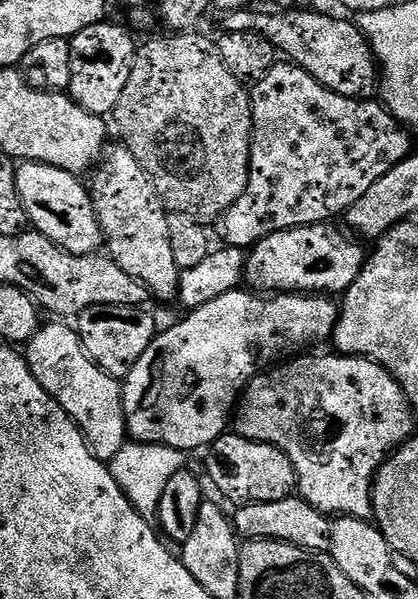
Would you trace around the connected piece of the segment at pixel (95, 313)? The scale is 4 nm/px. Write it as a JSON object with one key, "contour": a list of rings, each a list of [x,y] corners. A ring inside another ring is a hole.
{"contour":[[[94,306],[77,315],[79,339],[85,352],[110,378],[120,380],[145,356],[145,348],[155,339],[155,316],[141,306]]]}

